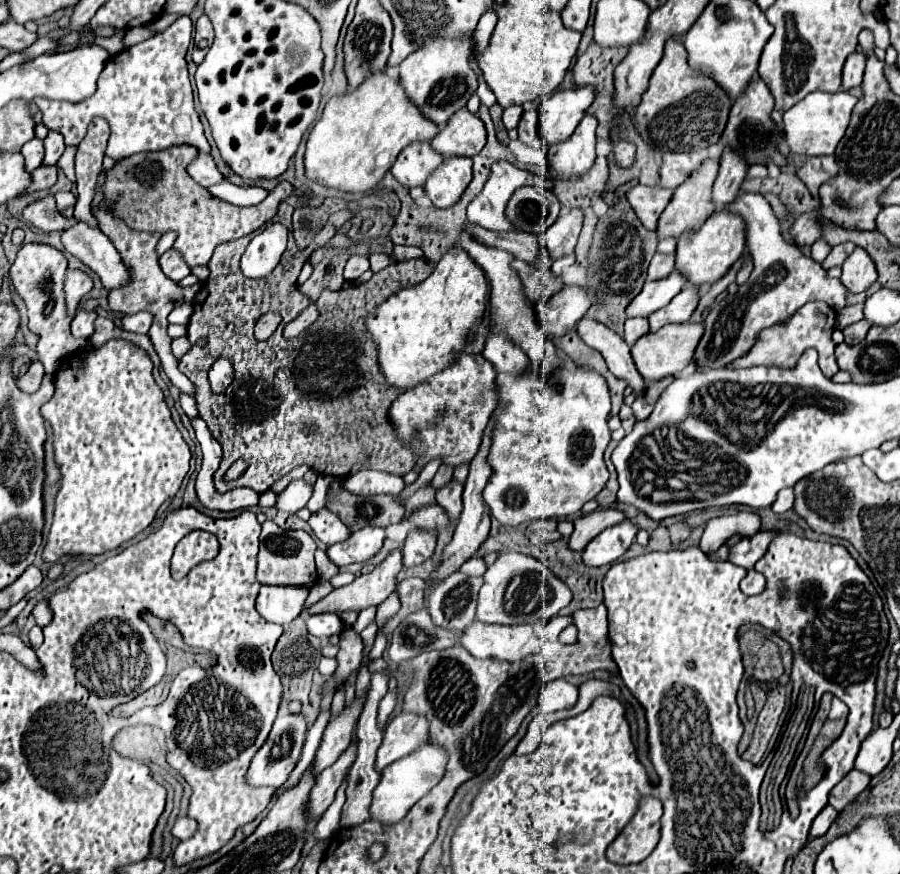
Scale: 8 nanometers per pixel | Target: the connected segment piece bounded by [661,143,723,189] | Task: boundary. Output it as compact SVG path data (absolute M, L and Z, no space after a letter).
M721 143L711 145L709 149L703 149L703 151L665 153L663 163L661 163L661 185L667 189L677 189L681 185L681 181L685 181L685 177L689 177L689 173L693 173L693 169L697 169L697 165L701 165L701 161L705 161L709 157L719 161L721 153L723 153Z

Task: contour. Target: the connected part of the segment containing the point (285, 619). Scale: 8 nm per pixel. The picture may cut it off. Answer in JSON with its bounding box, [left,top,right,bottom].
[257,585,309,625]

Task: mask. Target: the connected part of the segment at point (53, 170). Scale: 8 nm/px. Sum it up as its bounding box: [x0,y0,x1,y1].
[27,165,57,193]

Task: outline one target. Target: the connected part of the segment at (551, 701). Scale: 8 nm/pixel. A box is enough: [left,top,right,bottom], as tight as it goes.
[539,681,577,713]

